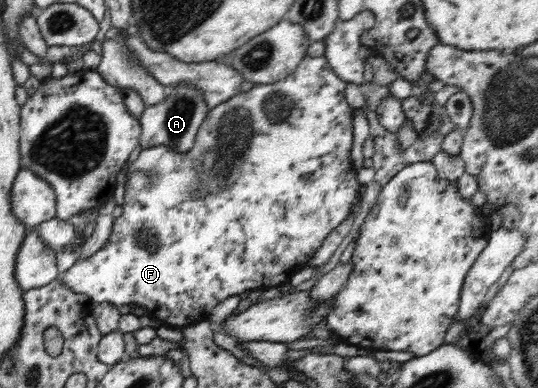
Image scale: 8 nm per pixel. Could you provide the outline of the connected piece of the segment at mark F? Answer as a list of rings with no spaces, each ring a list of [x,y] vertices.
[[[320,55],[319,57],[304,57],[298,66],[294,69],[293,74],[290,74],[284,80],[276,82],[274,84],[260,84],[254,85],[252,88],[245,92],[236,93],[232,98],[218,104],[218,106],[212,108],[208,111],[201,127],[198,129],[196,142],[194,148],[188,152],[188,154],[176,154],[172,152],[167,146],[154,146],[148,150],[140,151],[136,160],[129,165],[127,174],[125,176],[125,193],[124,193],[124,202],[121,205],[123,208],[122,215],[114,220],[114,224],[111,230],[111,235],[108,240],[104,243],[104,246],[90,258],[86,260],[80,260],[74,263],[70,268],[65,272],[58,274],[57,279],[58,283],[62,286],[66,286],[66,289],[72,291],[74,294],[85,295],[90,299],[91,302],[95,303],[112,303],[118,306],[122,304],[129,304],[134,306],[142,306],[146,311],[146,316],[150,316],[154,319],[163,321],[163,324],[170,327],[184,328],[189,327],[192,324],[196,324],[200,321],[208,319],[208,313],[221,301],[224,299],[242,294],[246,291],[265,291],[270,293],[275,287],[280,284],[290,282],[294,272],[302,269],[303,267],[308,266],[310,257],[317,251],[317,248],[321,245],[321,242],[325,239],[326,235],[329,235],[335,228],[338,228],[342,222],[348,220],[348,216],[354,212],[354,208],[363,201],[361,184],[358,183],[356,179],[356,173],[354,172],[354,167],[350,162],[350,145],[352,144],[352,112],[353,108],[346,101],[346,85],[344,81],[338,79],[334,72],[330,70],[327,60]]]

